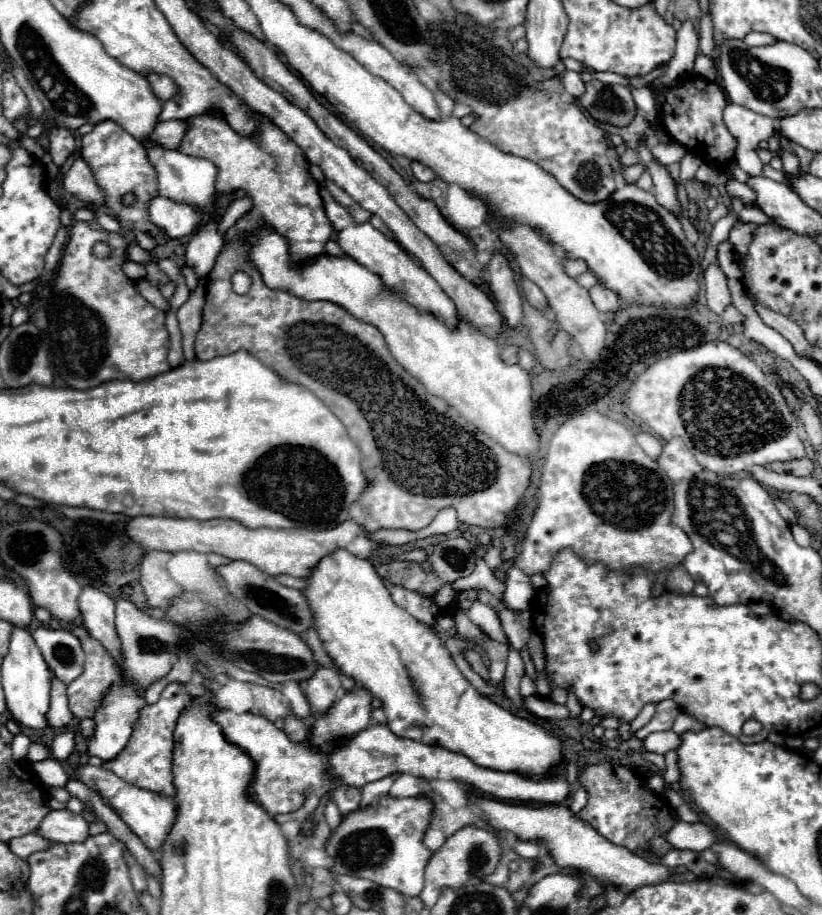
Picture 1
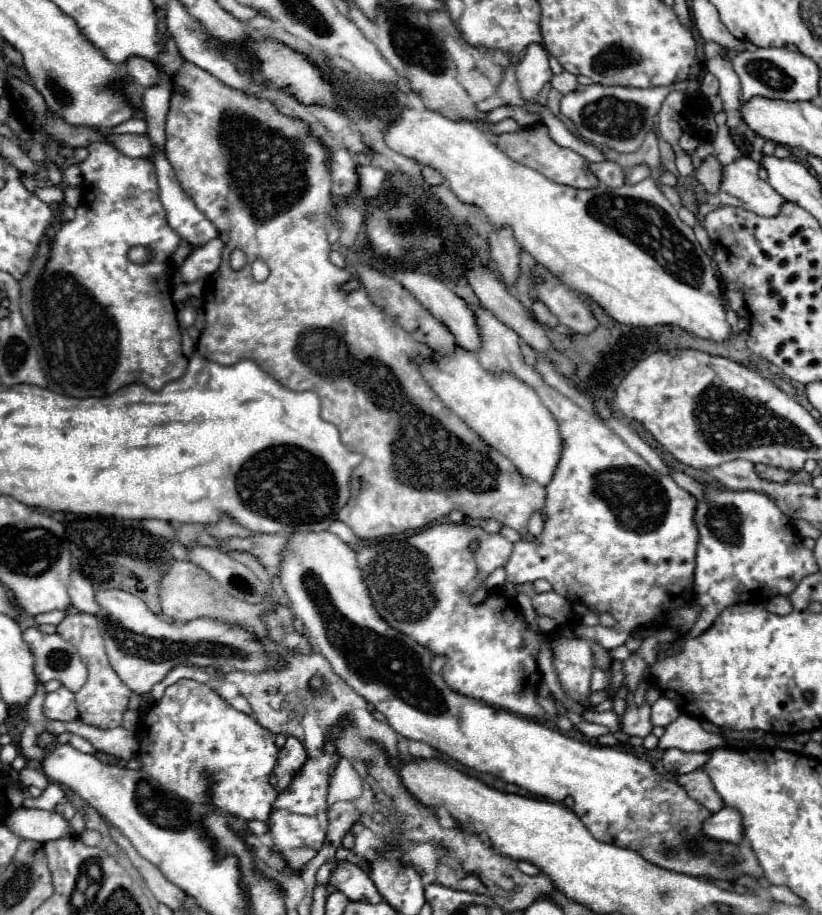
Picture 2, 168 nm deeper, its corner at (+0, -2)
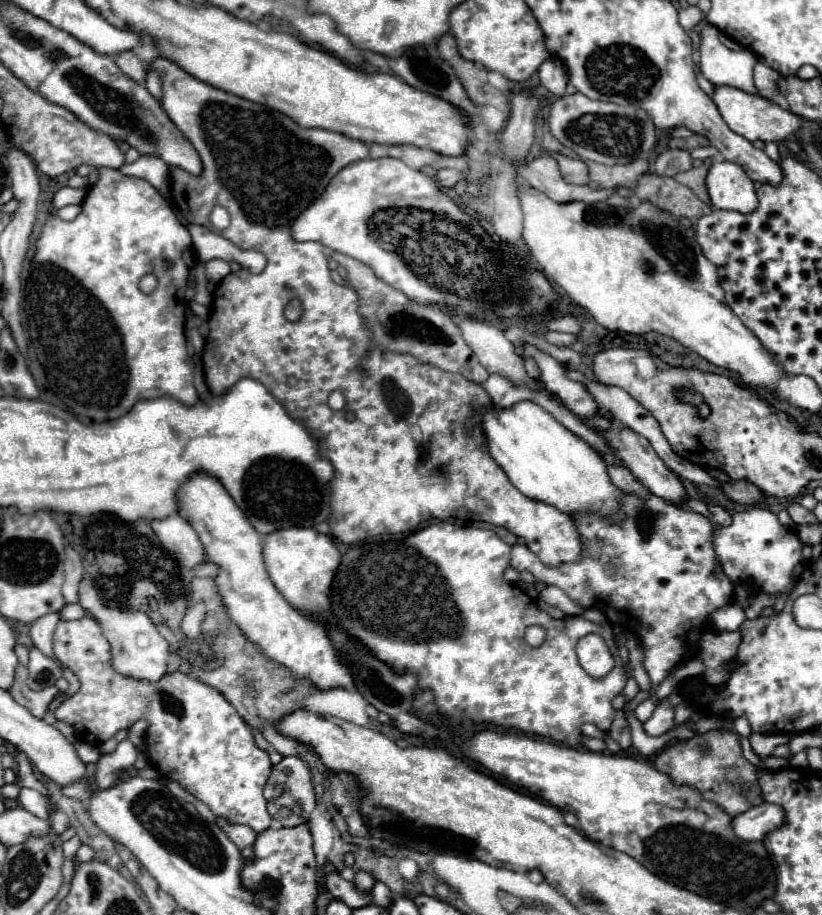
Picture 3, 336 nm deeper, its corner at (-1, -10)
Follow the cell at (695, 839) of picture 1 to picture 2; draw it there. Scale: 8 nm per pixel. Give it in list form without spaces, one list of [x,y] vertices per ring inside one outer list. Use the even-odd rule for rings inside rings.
[[[725,806],[717,814],[713,814],[709,820],[705,820],[703,832],[709,838],[739,844],[743,840],[743,826],[741,826],[739,810],[733,810],[731,806]]]

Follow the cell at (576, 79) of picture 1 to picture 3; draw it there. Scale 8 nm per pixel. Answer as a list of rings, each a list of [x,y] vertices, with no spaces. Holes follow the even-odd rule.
[[[550,58],[546,60],[540,70],[538,70],[538,76],[540,76],[540,84],[544,88],[548,88],[556,98],[564,98],[566,96],[566,68],[562,66],[562,62],[558,62],[556,58]]]

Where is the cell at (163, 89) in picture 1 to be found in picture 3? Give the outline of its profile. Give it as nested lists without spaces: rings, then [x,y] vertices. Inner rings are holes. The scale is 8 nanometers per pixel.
[[[122,52],[114,60],[116,60],[116,64],[120,66],[120,70],[126,76],[130,76],[136,82],[144,82],[144,78],[146,78],[146,66],[144,66],[144,62],[134,52]]]

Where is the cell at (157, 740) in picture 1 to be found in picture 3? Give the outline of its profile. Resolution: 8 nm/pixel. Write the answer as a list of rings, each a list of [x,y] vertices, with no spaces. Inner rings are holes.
[[[84,616],[84,618],[80,618],[80,620],[72,620],[72,622],[64,622],[64,620],[58,622],[56,632],[54,632],[54,656],[56,656],[66,668],[70,668],[70,670],[78,676],[78,680],[80,680],[80,690],[78,690],[74,696],[70,696],[70,698],[68,698],[60,708],[56,708],[56,712],[54,712],[58,720],[68,722],[68,724],[74,728],[78,740],[84,740],[84,742],[90,742],[90,744],[96,744],[98,739],[101,742],[105,742],[119,730],[130,728],[138,718],[144,718],[144,720],[148,722],[148,728],[146,728],[146,734],[144,734],[144,744],[148,746],[150,764],[152,764],[156,770],[160,770],[160,772],[166,774],[170,780],[178,782],[184,790],[188,790],[194,798],[198,798],[200,802],[204,802],[218,818],[226,818],[228,822],[234,822],[234,824],[246,824],[246,826],[254,828],[256,832],[262,832],[262,830],[266,830],[266,828],[272,826],[272,816],[268,814],[268,810],[266,810],[266,800],[264,800],[264,796],[262,796],[262,790],[264,790],[266,780],[268,780],[270,770],[272,770],[270,756],[268,756],[266,750],[260,750],[260,748],[256,746],[250,726],[240,718],[240,714],[234,710],[234,706],[232,706],[218,690],[214,690],[212,686],[208,686],[208,684],[204,684],[204,682],[200,682],[200,680],[194,680],[194,678],[186,676],[186,674],[180,674],[180,672],[166,674],[166,678],[162,678],[162,682],[154,682],[154,684],[150,684],[150,682],[138,682],[138,680],[134,680],[134,678],[122,678],[122,674],[114,674],[114,670],[112,670],[112,666],[110,666],[110,644],[106,642],[106,638],[102,638],[102,630],[100,630],[98,622],[94,622],[94,618],[90,618],[90,616]]]

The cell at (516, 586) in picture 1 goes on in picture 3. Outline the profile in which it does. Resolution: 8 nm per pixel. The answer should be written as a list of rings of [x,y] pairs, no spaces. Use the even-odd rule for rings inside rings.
[[[546,586],[546,588],[540,592],[540,598],[542,598],[546,604],[550,604],[550,606],[560,608],[564,614],[576,616],[576,614],[582,614],[582,610],[584,610],[584,608],[580,608],[576,602],[572,602],[572,600],[570,600],[560,588],[556,588],[556,586]]]

